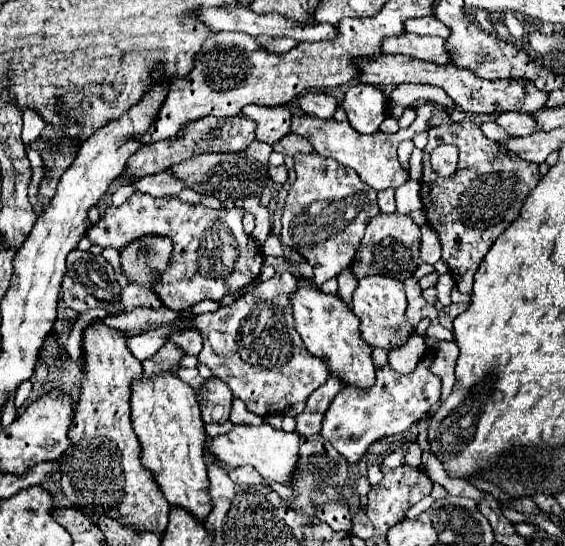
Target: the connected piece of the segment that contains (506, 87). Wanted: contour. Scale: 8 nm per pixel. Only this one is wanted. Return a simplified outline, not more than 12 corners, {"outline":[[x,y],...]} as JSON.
{"outline":[[381,54],[361,64],[373,86],[433,84],[465,112],[537,114],[547,92],[483,80],[453,64]]}

